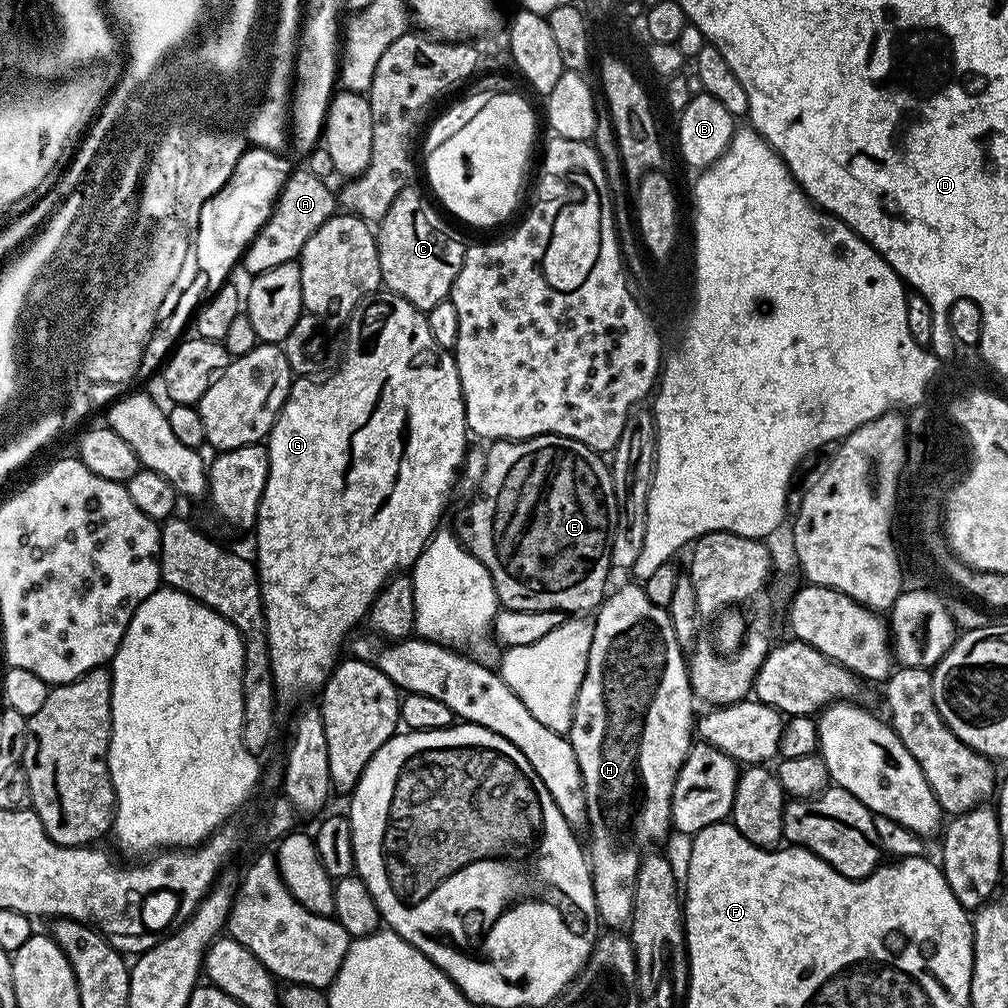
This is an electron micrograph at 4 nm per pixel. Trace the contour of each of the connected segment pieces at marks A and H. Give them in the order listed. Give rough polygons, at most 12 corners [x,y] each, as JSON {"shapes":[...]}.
{"shapes":[[[289,175],[242,257],[248,274],[291,264],[337,215],[329,181]],[[667,608],[594,616],[570,739],[596,911],[632,917],[694,743]]]}

